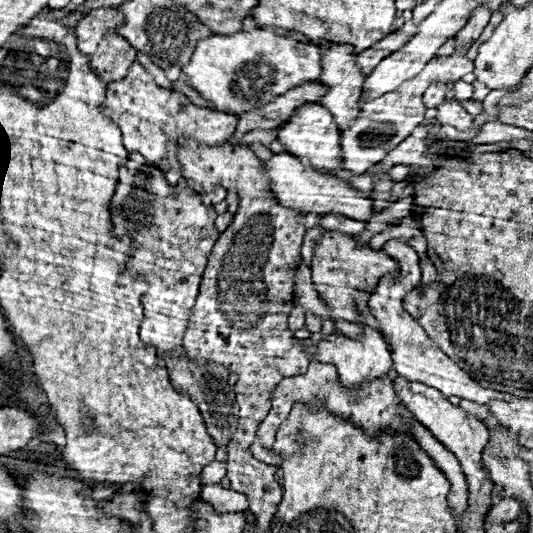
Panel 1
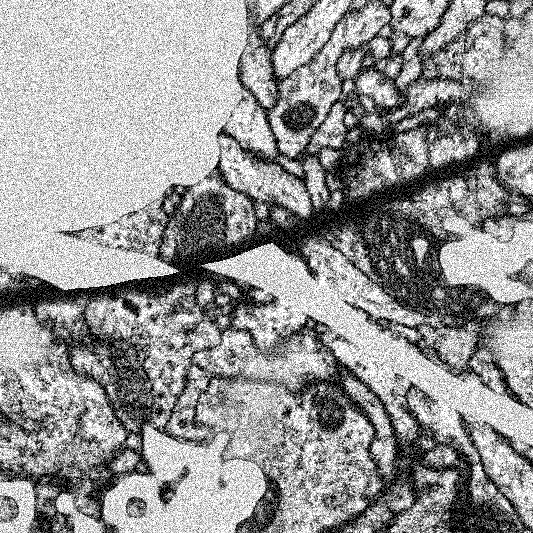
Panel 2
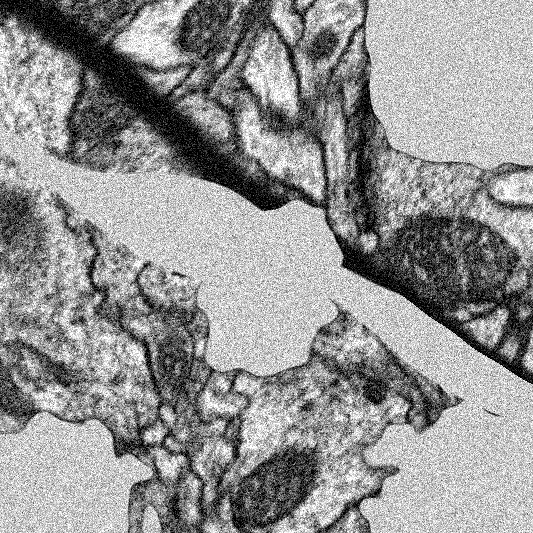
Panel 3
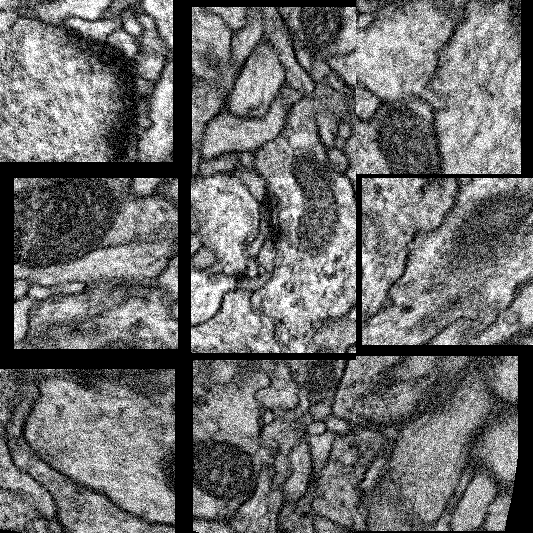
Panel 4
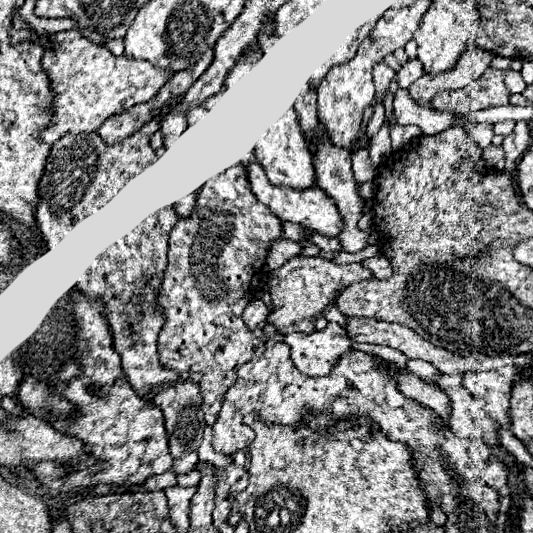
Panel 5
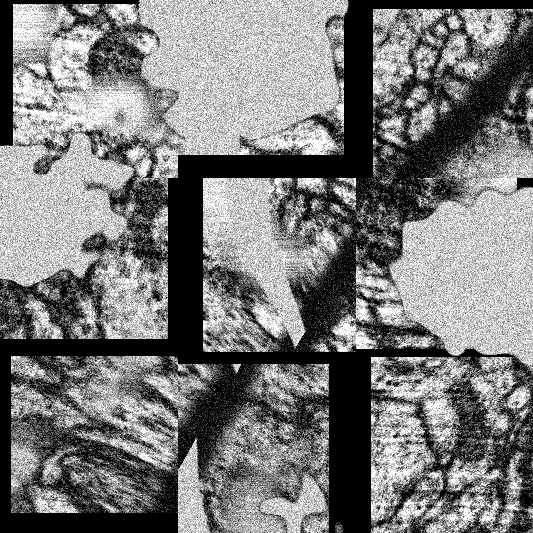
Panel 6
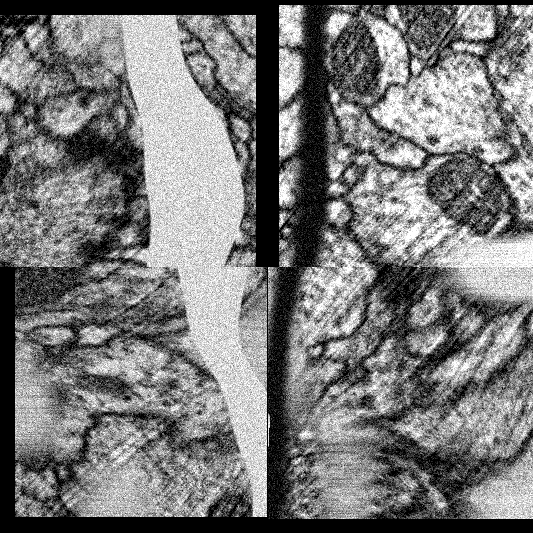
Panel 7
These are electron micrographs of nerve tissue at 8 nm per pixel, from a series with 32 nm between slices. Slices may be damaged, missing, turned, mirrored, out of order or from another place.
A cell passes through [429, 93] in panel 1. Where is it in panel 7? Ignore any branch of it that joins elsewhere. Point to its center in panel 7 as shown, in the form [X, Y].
[198, 66]

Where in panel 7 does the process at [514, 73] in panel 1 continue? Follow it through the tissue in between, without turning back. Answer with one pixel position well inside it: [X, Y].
[76, 25]

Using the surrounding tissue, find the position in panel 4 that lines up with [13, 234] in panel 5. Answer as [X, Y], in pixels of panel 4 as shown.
[478, 210]

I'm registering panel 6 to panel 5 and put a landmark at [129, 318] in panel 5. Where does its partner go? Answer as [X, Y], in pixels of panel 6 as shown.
[67, 294]

